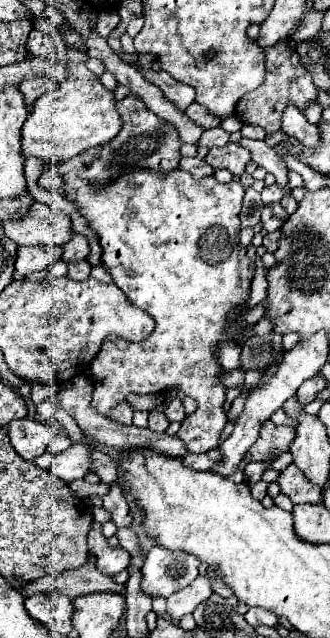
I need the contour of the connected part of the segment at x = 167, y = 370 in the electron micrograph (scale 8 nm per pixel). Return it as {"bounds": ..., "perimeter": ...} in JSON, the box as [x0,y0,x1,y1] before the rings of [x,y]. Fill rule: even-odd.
{"bounds":[64,169,254,453],"perimeter":[[[142,169],[116,179],[108,187],[82,183],[74,173],[68,173],[64,175],[64,191],[66,199],[78,205],[80,215],[84,215],[90,227],[98,233],[104,249],[102,265],[110,271],[114,283],[124,291],[126,299],[134,307],[150,313],[156,321],[154,333],[142,343],[130,343],[116,336],[105,339],[100,353],[92,361],[92,407],[106,415],[130,393],[144,395],[178,389],[192,397],[198,405],[196,413],[182,421],[178,437],[188,445],[190,453],[206,453],[218,447],[220,433],[228,421],[222,409],[226,401],[226,387],[222,385],[224,367],[218,361],[218,347],[222,341],[242,345],[246,341],[244,333],[252,327],[242,319],[250,299],[250,283],[254,279],[254,265],[246,255],[246,247],[238,239],[238,213],[244,199],[244,187],[236,179],[226,185],[218,183],[214,177],[194,181],[190,173],[182,169],[166,175]]]}

